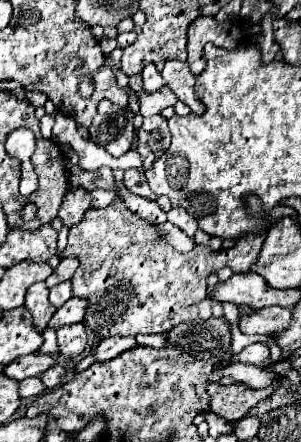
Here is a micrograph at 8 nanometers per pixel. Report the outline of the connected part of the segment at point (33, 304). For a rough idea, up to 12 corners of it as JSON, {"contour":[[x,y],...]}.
{"contour":[[34,283],[24,305],[42,333],[56,311],[48,301],[48,287]]}

